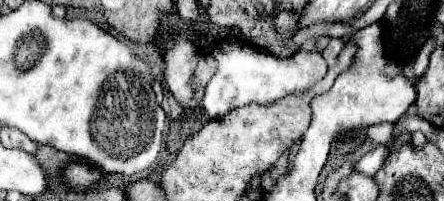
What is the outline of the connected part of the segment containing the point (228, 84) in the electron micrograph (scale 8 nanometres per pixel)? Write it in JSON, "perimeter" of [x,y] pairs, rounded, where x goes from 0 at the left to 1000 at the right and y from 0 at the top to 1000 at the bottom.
{"perimeter":[[[507,209],[480,259],[489,299],[489,368],[471,398],[462,448],[462,517],[471,587],[502,577],[525,537],[556,527],[565,507],[610,517],[655,468],[678,468],[705,438],[732,378],[732,299],[723,259],[664,259],[651,289],[624,289],[606,259],[583,259],[538,209]]]}

